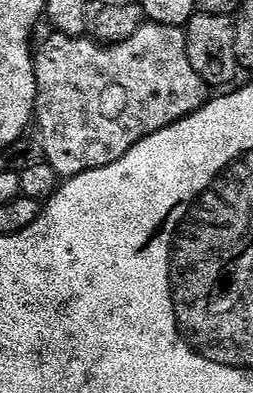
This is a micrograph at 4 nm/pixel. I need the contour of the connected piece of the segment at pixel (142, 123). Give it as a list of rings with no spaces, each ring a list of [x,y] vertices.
[[[145,21],[144,26],[138,28],[138,32],[134,32],[134,36],[130,36],[130,40],[122,40],[113,46],[102,46],[87,36],[75,38],[55,32],[49,33],[49,35],[49,38],[41,46],[39,43],[34,54],[36,64],[34,117],[36,117],[36,126],[40,129],[38,141],[44,150],[44,161],[50,164],[50,168],[54,168],[54,172],[60,174],[61,179],[71,180],[91,170],[104,170],[106,164],[114,164],[118,160],[122,160],[122,156],[126,156],[126,152],[130,152],[130,148],[134,148],[134,144],[146,140],[146,136],[154,136],[154,132],[162,132],[162,128],[170,128],[170,124],[198,112],[210,100],[210,87],[203,82],[202,76],[198,76],[198,72],[194,72],[193,65],[190,64],[187,55],[187,36],[181,27],[163,26],[157,22]]]

